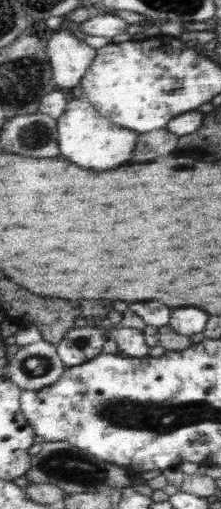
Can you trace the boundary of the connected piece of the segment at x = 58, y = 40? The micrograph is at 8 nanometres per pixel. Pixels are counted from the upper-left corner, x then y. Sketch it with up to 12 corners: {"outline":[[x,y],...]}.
{"outline":[[64,27],[46,52],[54,85],[78,91],[96,50]]}

